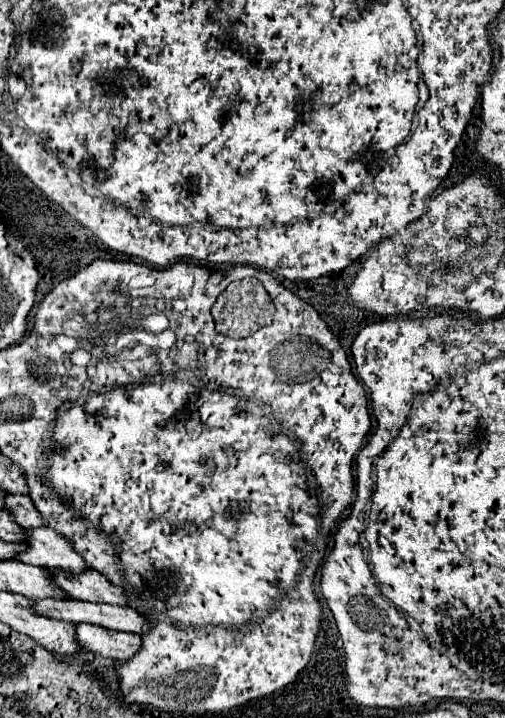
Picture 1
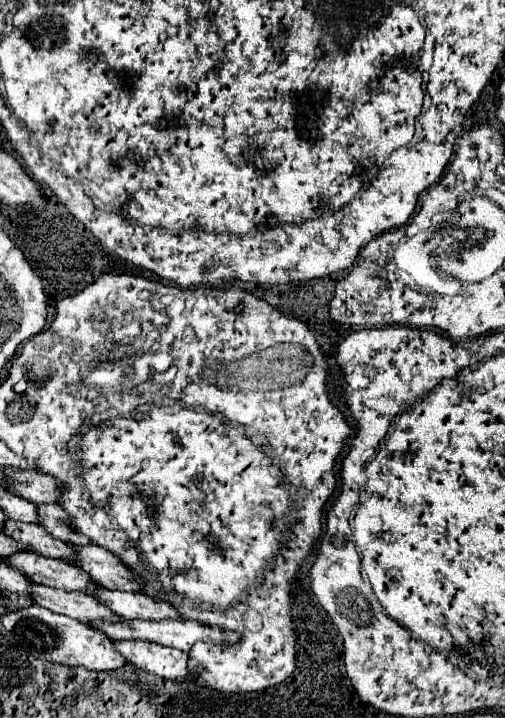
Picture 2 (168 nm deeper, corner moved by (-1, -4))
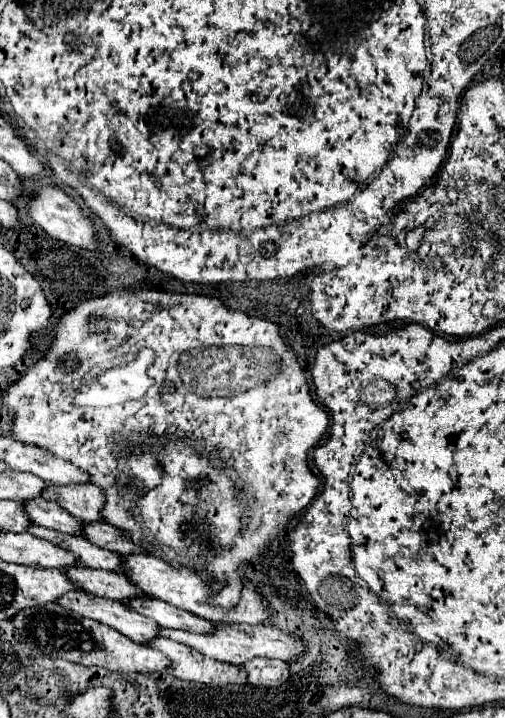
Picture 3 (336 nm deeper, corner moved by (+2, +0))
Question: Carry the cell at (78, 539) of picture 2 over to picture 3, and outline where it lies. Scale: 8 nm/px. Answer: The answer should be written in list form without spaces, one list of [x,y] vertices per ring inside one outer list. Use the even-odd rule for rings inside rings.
[[[81,522],[83,524],[83,538],[87,538],[89,542],[95,542],[95,546],[103,546],[111,552],[119,552],[119,554],[133,554],[133,552],[143,552],[139,550],[125,534],[121,534],[115,526],[107,524],[107,522]]]

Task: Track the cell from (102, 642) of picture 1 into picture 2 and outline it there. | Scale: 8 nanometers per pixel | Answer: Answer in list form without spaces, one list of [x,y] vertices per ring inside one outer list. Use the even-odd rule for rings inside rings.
[[[116,640],[116,650],[136,668],[158,674],[166,680],[194,678],[188,668],[188,654],[170,646],[142,642],[142,640]]]

